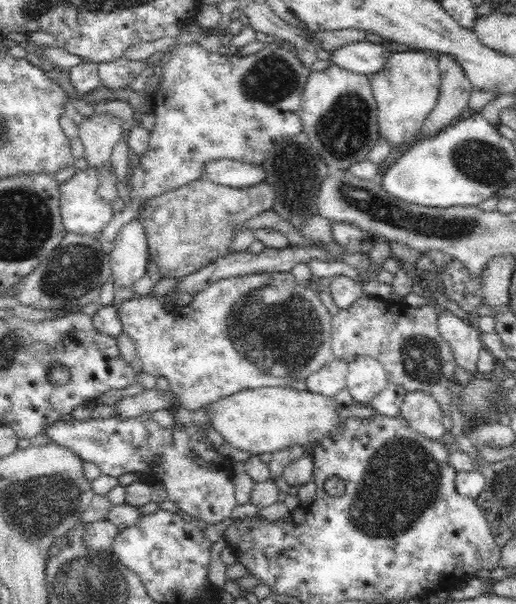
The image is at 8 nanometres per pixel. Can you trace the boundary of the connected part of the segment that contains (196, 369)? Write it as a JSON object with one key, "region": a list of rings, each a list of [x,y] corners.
{"region":[[[291,271],[289,272],[259,272],[246,274],[243,276],[232,276],[222,278],[217,282],[212,282],[205,287],[204,291],[199,291],[190,304],[187,306],[176,306],[171,314],[167,314],[157,296],[136,295],[130,300],[125,300],[118,309],[118,316],[122,323],[122,330],[131,336],[136,347],[136,352],[142,360],[142,371],[151,374],[156,379],[166,378],[169,382],[170,390],[175,394],[176,399],[187,410],[199,410],[211,402],[217,402],[219,398],[235,394],[245,389],[258,389],[263,387],[289,387],[291,383],[306,378],[321,370],[332,359],[332,316],[327,308],[321,303],[319,294],[299,283]]]}

